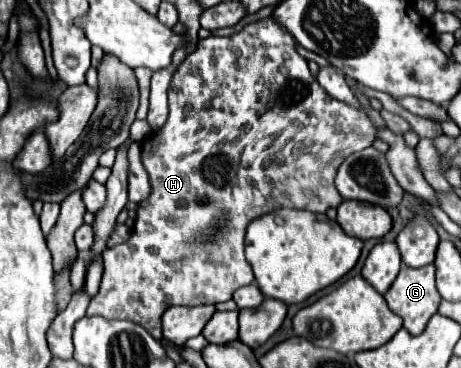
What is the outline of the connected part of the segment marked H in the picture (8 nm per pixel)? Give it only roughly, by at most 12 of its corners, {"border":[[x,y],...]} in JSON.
{"border":[[274,17],[200,39],[88,317],[158,341],[254,283],[376,139]]}

